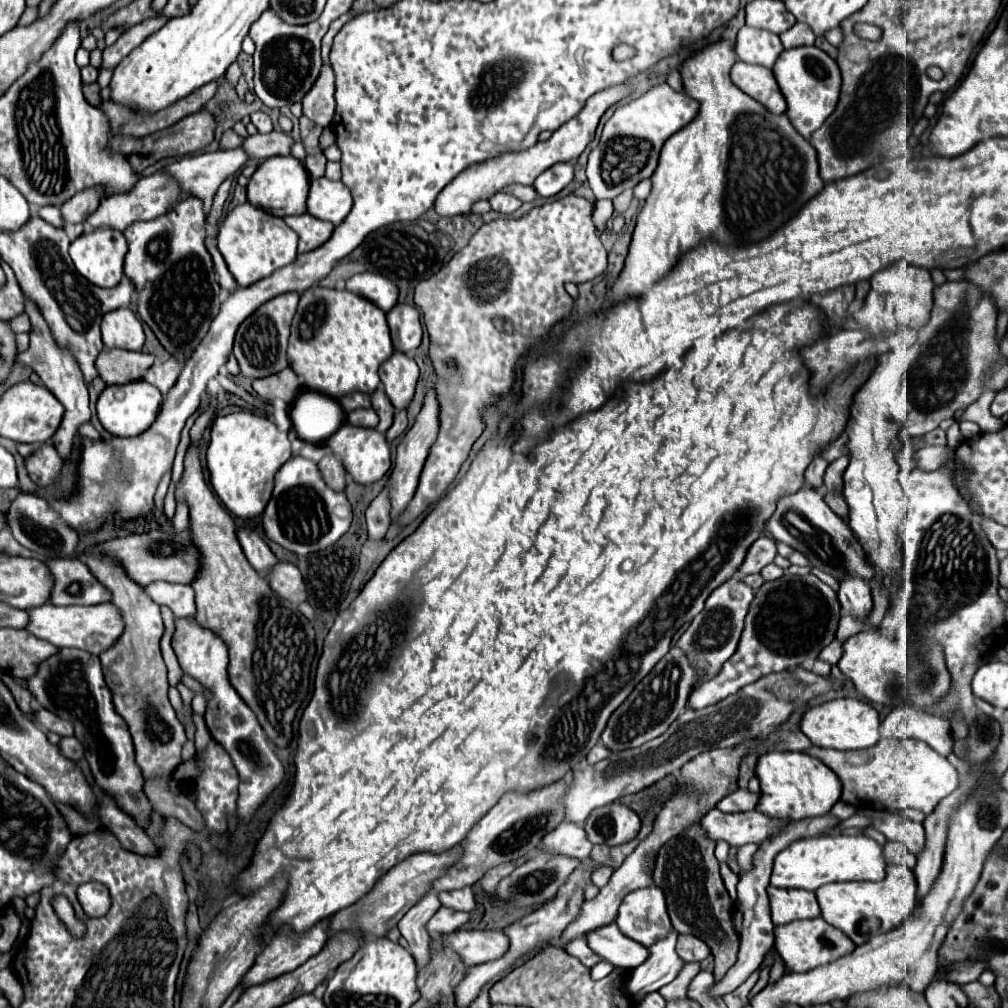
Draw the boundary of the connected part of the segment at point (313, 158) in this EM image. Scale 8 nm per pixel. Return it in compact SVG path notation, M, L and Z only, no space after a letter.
M323 154L308 155L305 160L305 168L309 172L311 178L319 178L325 174L325 164L327 164L327 158Z

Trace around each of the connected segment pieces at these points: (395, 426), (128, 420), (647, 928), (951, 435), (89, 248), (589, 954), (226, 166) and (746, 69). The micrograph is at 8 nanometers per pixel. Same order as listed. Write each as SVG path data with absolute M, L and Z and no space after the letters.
M399 410L399 412L395 412L395 420L393 420L391 428L385 432L387 442L393 442L397 436L401 436L405 432L405 428L407 428L407 412Z
M145 380L129 382L125 386L107 386L97 400L99 422L111 436L119 438L133 438L143 434L145 428L149 428L155 422L159 408L161 408L161 392L157 392L157 388L153 388Z
M651 884L625 896L619 908L617 926L625 936L645 946L653 946L657 940L665 938L673 926L661 888Z
M955 420L954 424L946 431L947 444L951 448L957 448L964 438L959 430L960 422Z
M111 228L81 234L69 246L77 272L99 288L115 288L121 282L125 252L127 244L123 234Z
M577 938L577 940L573 940L571 944L567 944L567 946L565 946L565 950L567 950L571 956L579 958L587 968L593 968L595 964L603 962L603 958L601 958L601 956L597 956L597 954L589 948L589 944L587 944L587 940L585 940L585 938Z
M239 146L233 150L217 150L203 152L199 156L181 158L175 164L169 164L165 170L179 180L183 192L191 192L199 196L205 206L204 212L209 216L213 196L223 180L233 176L243 164L247 164L249 156Z
M735 62L731 68L731 80L739 90L761 102L767 110L775 114L783 114L787 110L787 102L769 68Z

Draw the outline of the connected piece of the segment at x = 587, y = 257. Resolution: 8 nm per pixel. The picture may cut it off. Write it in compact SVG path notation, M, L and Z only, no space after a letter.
M567 194L529 210L521 218L497 218L487 222L435 276L415 286L415 306L421 308L431 338L429 358L435 372L435 394L439 402L439 434L421 470L417 492L395 524L413 522L425 508L435 504L455 480L473 442L485 428L483 410L495 406L503 394L511 392L517 360L527 354L535 342L545 340L551 326L571 314L573 300L565 290L565 282L583 284L607 270L607 252L591 222L591 212L593 204L589 200Z

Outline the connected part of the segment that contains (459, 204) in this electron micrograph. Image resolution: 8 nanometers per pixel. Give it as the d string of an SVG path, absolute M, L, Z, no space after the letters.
M621 84L621 86L613 86L613 88L607 88L607 90L601 90L597 94L593 94L585 108L581 110L579 116L575 116L573 120L565 122L563 126L559 126L549 140L545 142L537 142L535 146L527 148L527 150L521 150L521 152L505 152L505 154L499 154L495 158L489 158L481 164L473 164L469 168L465 168L453 182L449 182L441 194L437 196L437 202L435 202L435 212L441 214L441 216L457 216L457 214L469 214L471 212L471 206L473 202L477 200L489 200L497 190L513 184L513 182L519 182L519 184L525 184L525 186L531 186L533 180L547 168L551 168L553 164L557 162L575 162L581 152L589 146L589 142L595 138L595 130L597 130L597 124L601 120L601 116L605 114L605 110L613 104L617 104L619 100L627 98L629 94L633 92L633 86L631 84Z

